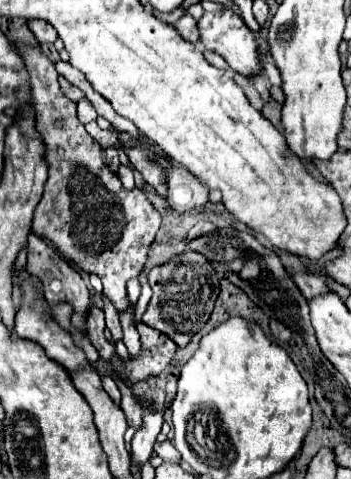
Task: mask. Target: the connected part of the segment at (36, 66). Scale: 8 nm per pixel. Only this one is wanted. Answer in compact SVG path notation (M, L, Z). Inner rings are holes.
M19 48L31 74L31 100L37 112L37 130L43 136L49 162L49 178L41 202L35 208L33 232L53 240L57 250L81 270L99 274L105 298L123 314L123 310L127 310L125 284L141 272L147 250L159 230L161 216L143 190L125 190L117 174L111 174L101 162L101 146L77 120L77 104L61 92L55 64L35 48Z

